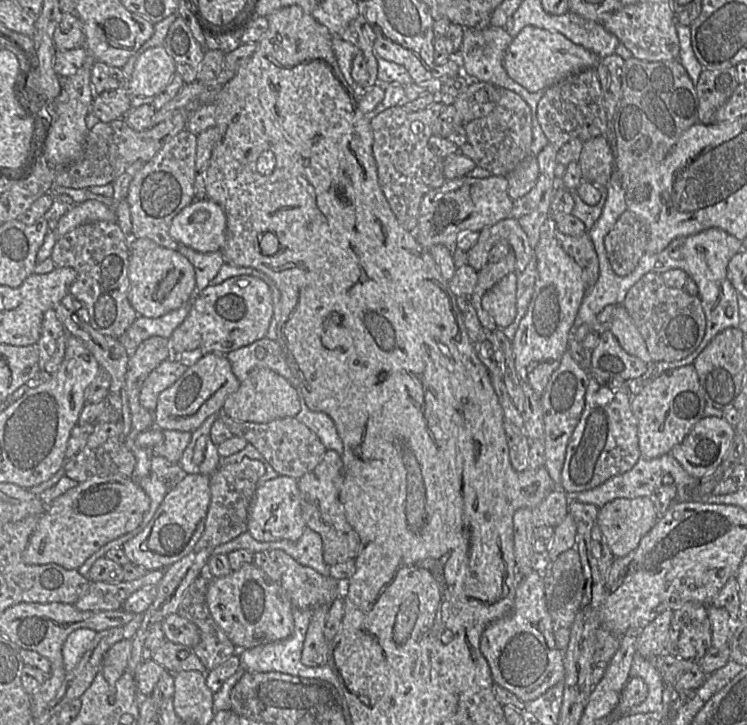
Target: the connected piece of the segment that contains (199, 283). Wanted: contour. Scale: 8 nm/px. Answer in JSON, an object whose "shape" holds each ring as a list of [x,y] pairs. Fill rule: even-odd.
{"shape":[[[179,243],[177,252],[186,257],[195,269],[196,293],[200,293],[210,285],[225,263],[223,253],[220,250],[200,253]]]}

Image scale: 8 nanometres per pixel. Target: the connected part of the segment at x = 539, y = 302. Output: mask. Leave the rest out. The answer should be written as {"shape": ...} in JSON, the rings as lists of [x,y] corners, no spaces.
{"shape":[[[551,217],[541,227],[539,241],[533,248],[533,257],[537,266],[537,278],[512,345],[515,367],[521,382],[529,384],[541,396],[569,348],[570,334],[585,296],[586,286],[581,267],[558,242],[555,221]]]}

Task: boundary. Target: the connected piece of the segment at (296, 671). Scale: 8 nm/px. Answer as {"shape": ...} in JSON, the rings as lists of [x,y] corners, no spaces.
{"shape":[[[293,609],[294,631],[285,640],[277,641],[265,645],[260,645],[248,650],[240,650],[237,653],[240,657],[240,667],[246,672],[280,672],[303,678],[318,678],[332,683],[337,688],[341,688],[341,682],[335,671],[329,665],[320,667],[308,667],[301,662],[301,655],[304,646],[306,633],[312,618],[313,611],[303,609]]]}

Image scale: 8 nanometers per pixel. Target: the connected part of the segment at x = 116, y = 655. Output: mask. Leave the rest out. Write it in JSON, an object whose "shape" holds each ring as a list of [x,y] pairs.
{"shape":[[[124,639],[115,643],[106,653],[101,672],[111,685],[109,692],[109,703],[116,698],[115,685],[123,673],[127,670],[128,661],[132,650],[132,639]]]}

